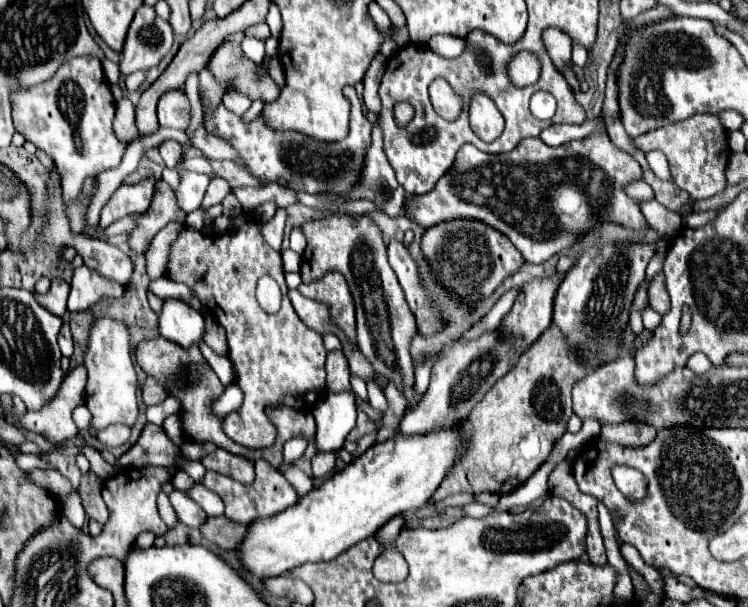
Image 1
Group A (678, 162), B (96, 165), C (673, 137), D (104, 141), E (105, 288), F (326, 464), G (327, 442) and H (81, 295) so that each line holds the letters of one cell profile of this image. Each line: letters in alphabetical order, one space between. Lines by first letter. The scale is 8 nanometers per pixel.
A C
B D
E H
F
G

